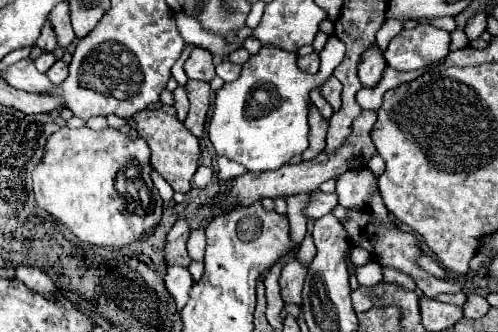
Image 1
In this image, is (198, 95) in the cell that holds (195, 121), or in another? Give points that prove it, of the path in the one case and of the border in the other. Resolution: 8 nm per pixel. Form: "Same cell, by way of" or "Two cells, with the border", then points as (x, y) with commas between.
Same cell, by way of (200, 110)

